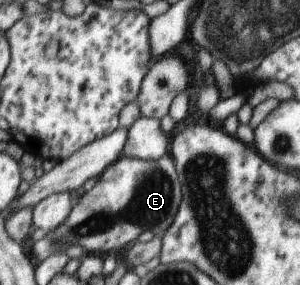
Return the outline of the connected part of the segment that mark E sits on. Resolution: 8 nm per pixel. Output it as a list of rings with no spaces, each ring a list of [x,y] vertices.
[[[169,153],[157,161],[123,155],[105,169],[91,191],[78,194],[75,207],[63,225],[33,242],[31,256],[41,263],[49,254],[63,253],[66,245],[80,245],[91,253],[113,254],[117,249],[127,249],[146,231],[162,237],[174,227],[172,221],[182,201],[177,168]]]

